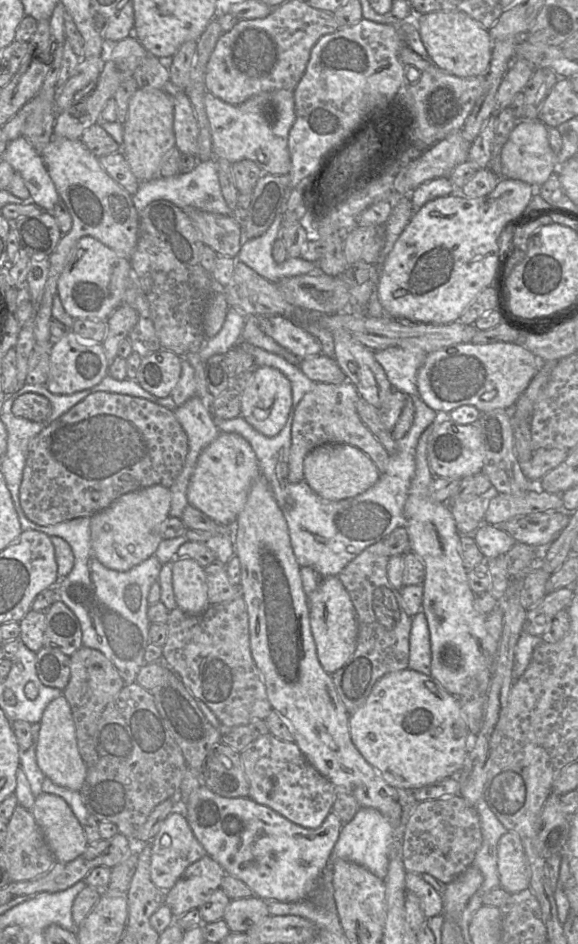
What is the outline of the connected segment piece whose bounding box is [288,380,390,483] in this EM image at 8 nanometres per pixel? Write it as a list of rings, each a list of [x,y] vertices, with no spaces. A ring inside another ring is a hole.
[[[349,380],[340,384],[318,382],[304,395],[292,424],[288,474],[291,483],[305,480],[304,459],[310,451],[330,443],[347,443],[358,447],[375,463],[380,475],[385,473],[390,455],[360,419],[356,407],[359,398],[361,396]]]

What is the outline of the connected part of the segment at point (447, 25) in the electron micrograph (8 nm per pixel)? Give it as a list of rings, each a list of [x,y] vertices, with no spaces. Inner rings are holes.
[[[435,11],[415,16],[414,22],[429,60],[438,68],[460,78],[488,73],[494,41],[488,30],[468,14],[461,11]]]

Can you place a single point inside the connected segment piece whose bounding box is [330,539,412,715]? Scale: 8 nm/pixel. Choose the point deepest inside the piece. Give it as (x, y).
(382, 646)

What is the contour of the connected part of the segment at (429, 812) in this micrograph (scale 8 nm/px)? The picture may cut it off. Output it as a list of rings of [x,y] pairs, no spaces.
[[[460,795],[426,800],[417,805],[404,828],[402,861],[406,872],[427,873],[446,885],[472,865],[481,844],[480,819],[475,807],[468,805]]]

